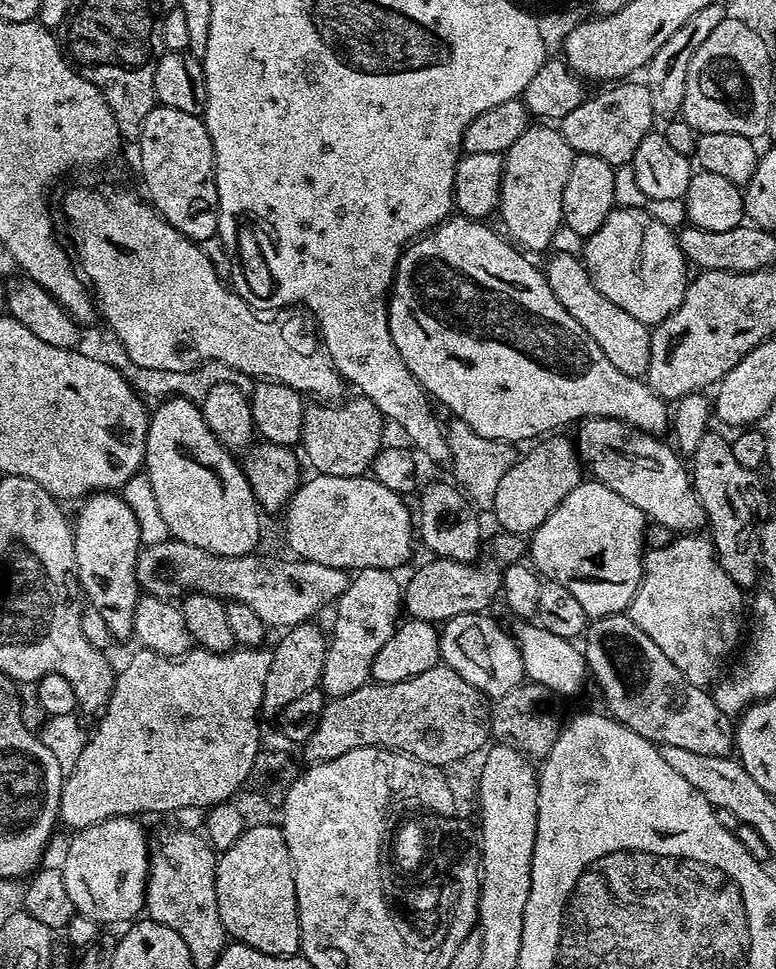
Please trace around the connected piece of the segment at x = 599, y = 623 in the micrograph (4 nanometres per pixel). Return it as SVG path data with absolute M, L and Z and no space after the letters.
M627 614L593 619L582 637L582 651L591 679L600 683L600 692L608 703L607 711L621 724L634 730L634 734L657 746L682 746L682 750L690 750L694 754L733 755L733 717L726 715L705 689L686 682L682 670L678 670L678 666L674 666L674 662L670 662L670 658L662 654L662 649L655 642L650 642L650 638L646 638L646 634L638 630L638 626L634 626Z

